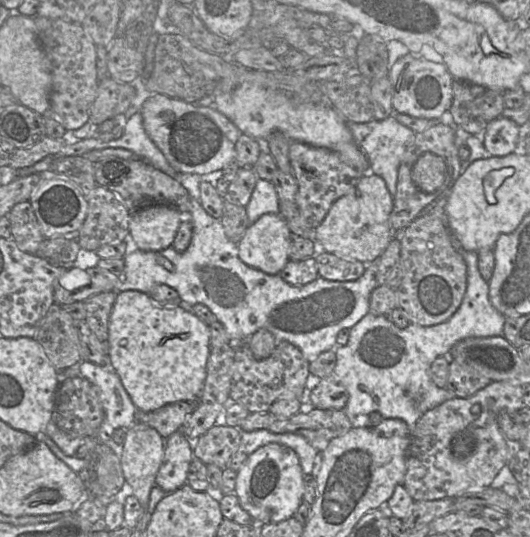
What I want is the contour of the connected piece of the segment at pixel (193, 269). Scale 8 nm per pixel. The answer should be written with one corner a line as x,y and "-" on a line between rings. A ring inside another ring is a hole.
141,111
134,113
128,118
124,133
119,139
109,142
103,142
100,137
83,139
66,146
58,154
58,157
84,155
92,150
104,150
107,146
120,147
132,151
155,169
180,182
191,195
191,209
188,213
193,223
190,244
183,252
176,251
173,246
161,252
142,251
137,248
129,233
124,241
126,243
126,254
123,258
124,269
122,275
118,277
118,283
116,283
117,292
136,290
149,294
152,287
156,284
168,285
178,292
183,303
190,306
203,304
208,307
224,326
231,342
247,342
256,331
263,328
273,334
276,344
281,341
287,341
297,347
309,363
314,361
322,352
335,349
338,333
343,329
350,330
369,312
370,296
376,288
376,272
379,266
379,258
368,263
363,275
355,281
329,281
317,277
314,281
303,286
289,285
282,279
280,274
265,274
247,266
240,260
238,244
227,238
220,219
211,217
199,202
198,184
202,181
202,176
174,173
171,170
162,152
147,135

